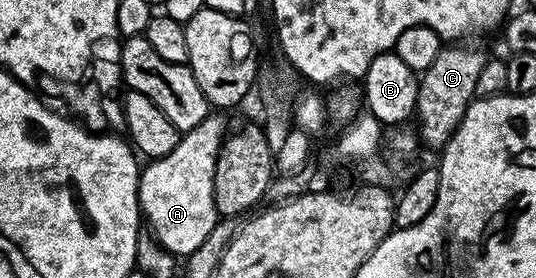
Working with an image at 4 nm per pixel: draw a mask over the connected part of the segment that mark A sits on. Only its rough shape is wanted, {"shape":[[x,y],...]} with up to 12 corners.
{"shape":[[211,114],[140,169],[148,231],[190,256],[219,219]]}

